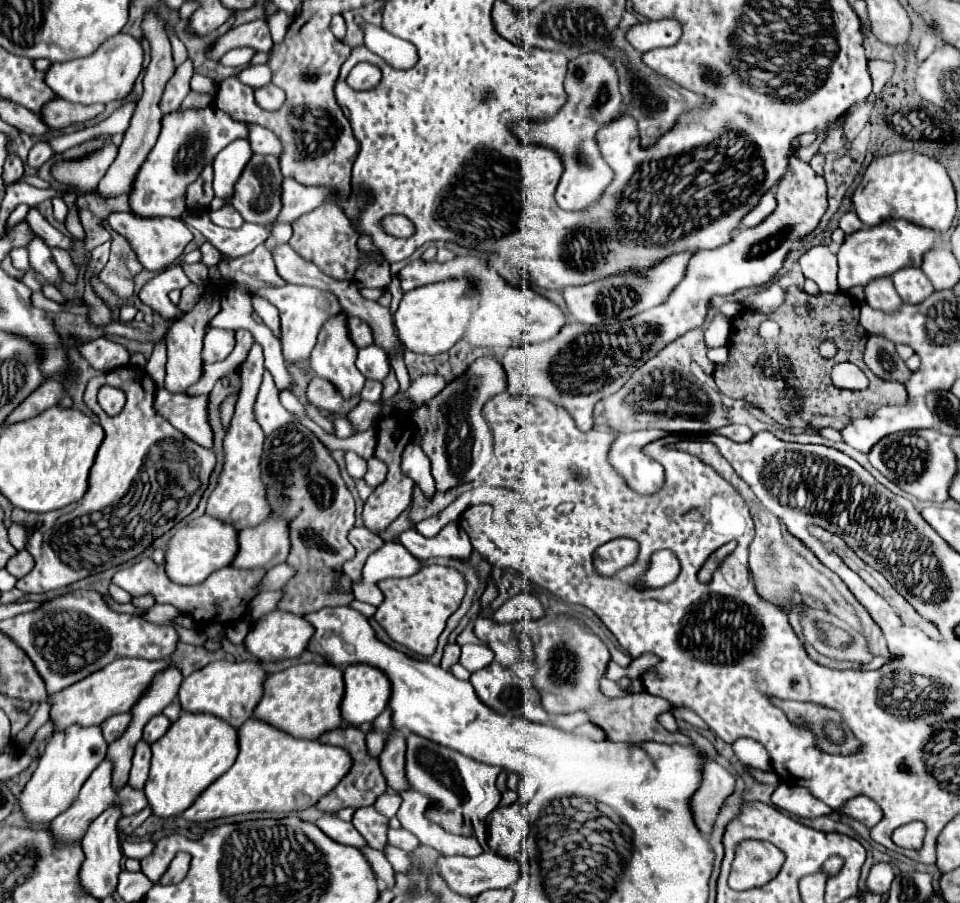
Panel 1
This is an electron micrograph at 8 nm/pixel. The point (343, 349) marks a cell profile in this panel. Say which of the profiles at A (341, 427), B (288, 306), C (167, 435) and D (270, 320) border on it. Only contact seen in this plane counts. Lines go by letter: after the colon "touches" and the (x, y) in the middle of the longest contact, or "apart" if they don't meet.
A: apart
B: touches (319, 331)
C: apart
D: apart

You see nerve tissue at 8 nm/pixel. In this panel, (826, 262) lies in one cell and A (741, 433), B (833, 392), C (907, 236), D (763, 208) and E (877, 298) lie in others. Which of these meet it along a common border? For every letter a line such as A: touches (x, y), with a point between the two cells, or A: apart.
A: apart
B: touches (830, 292)
C: touches (837, 272)
D: apart
E: apart

